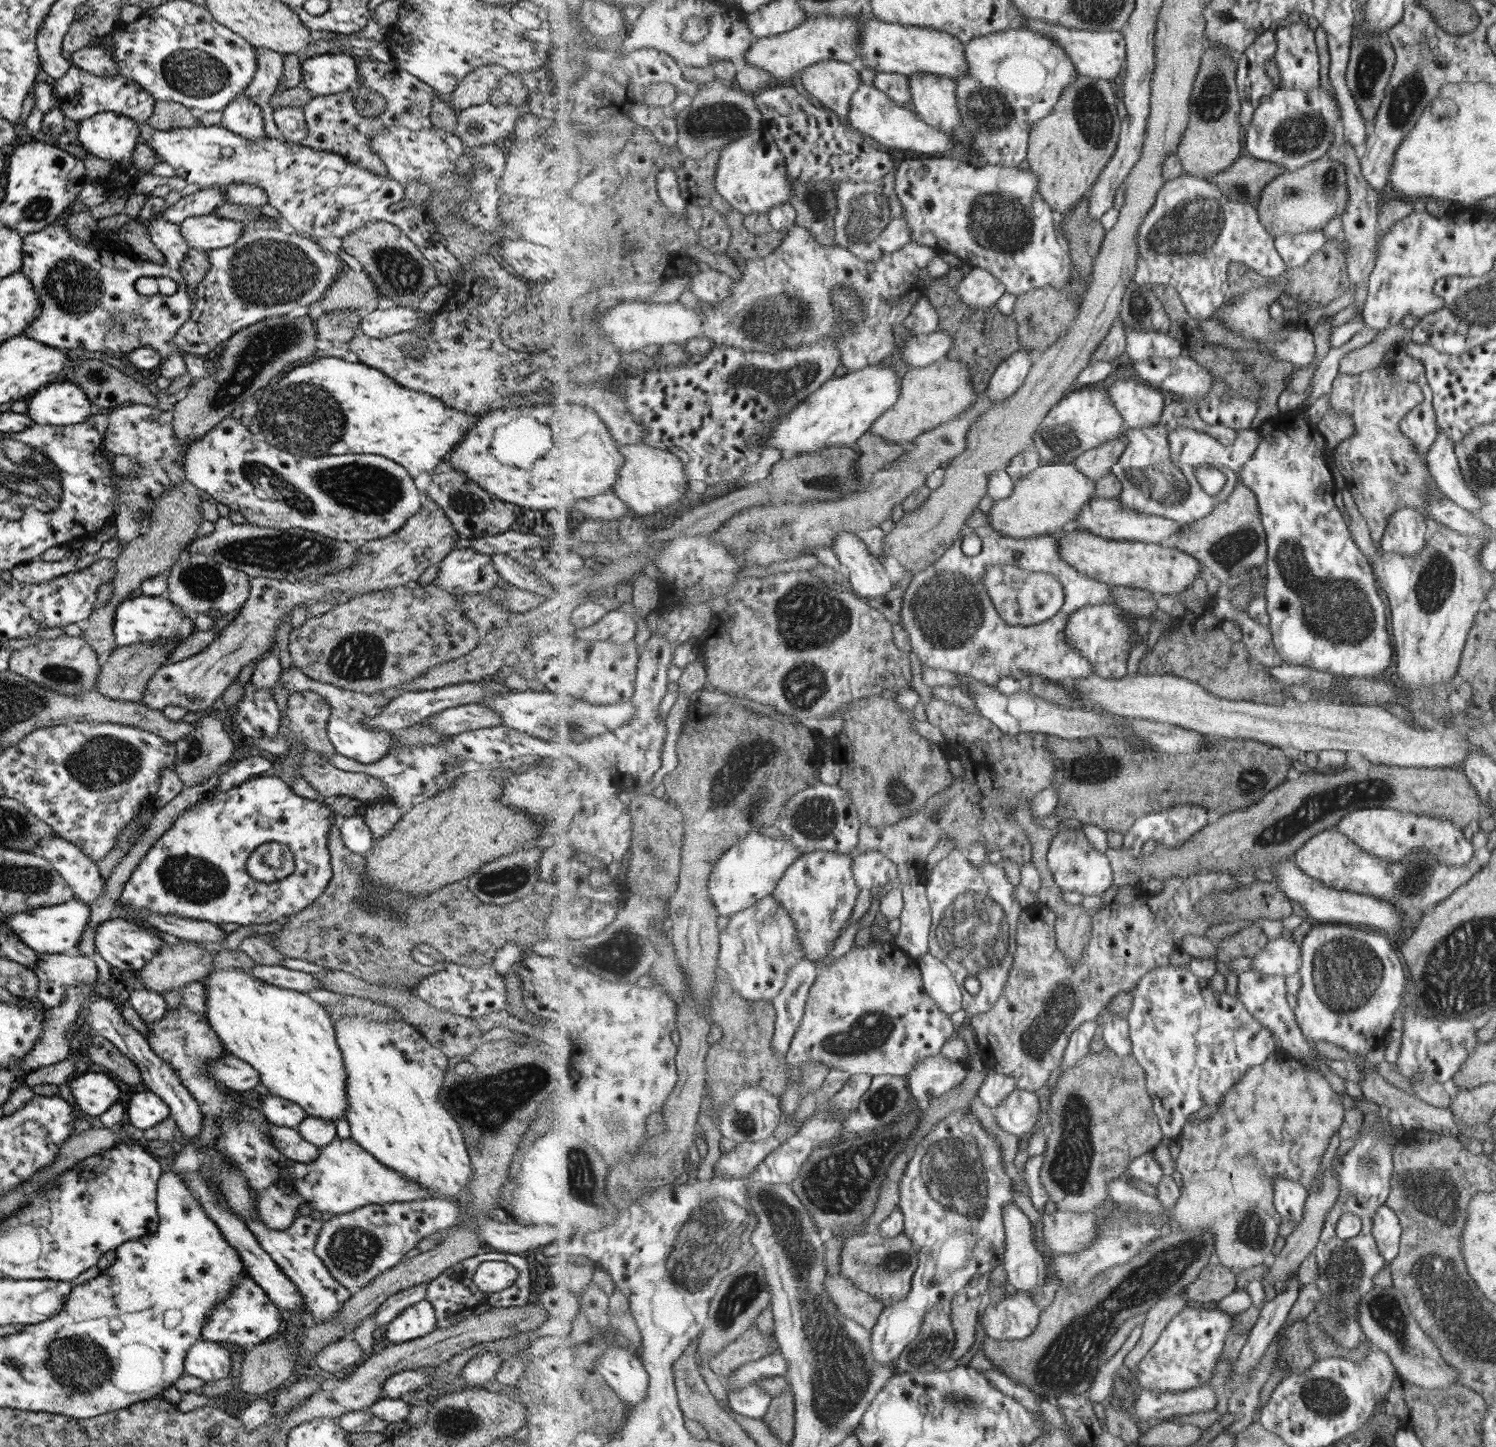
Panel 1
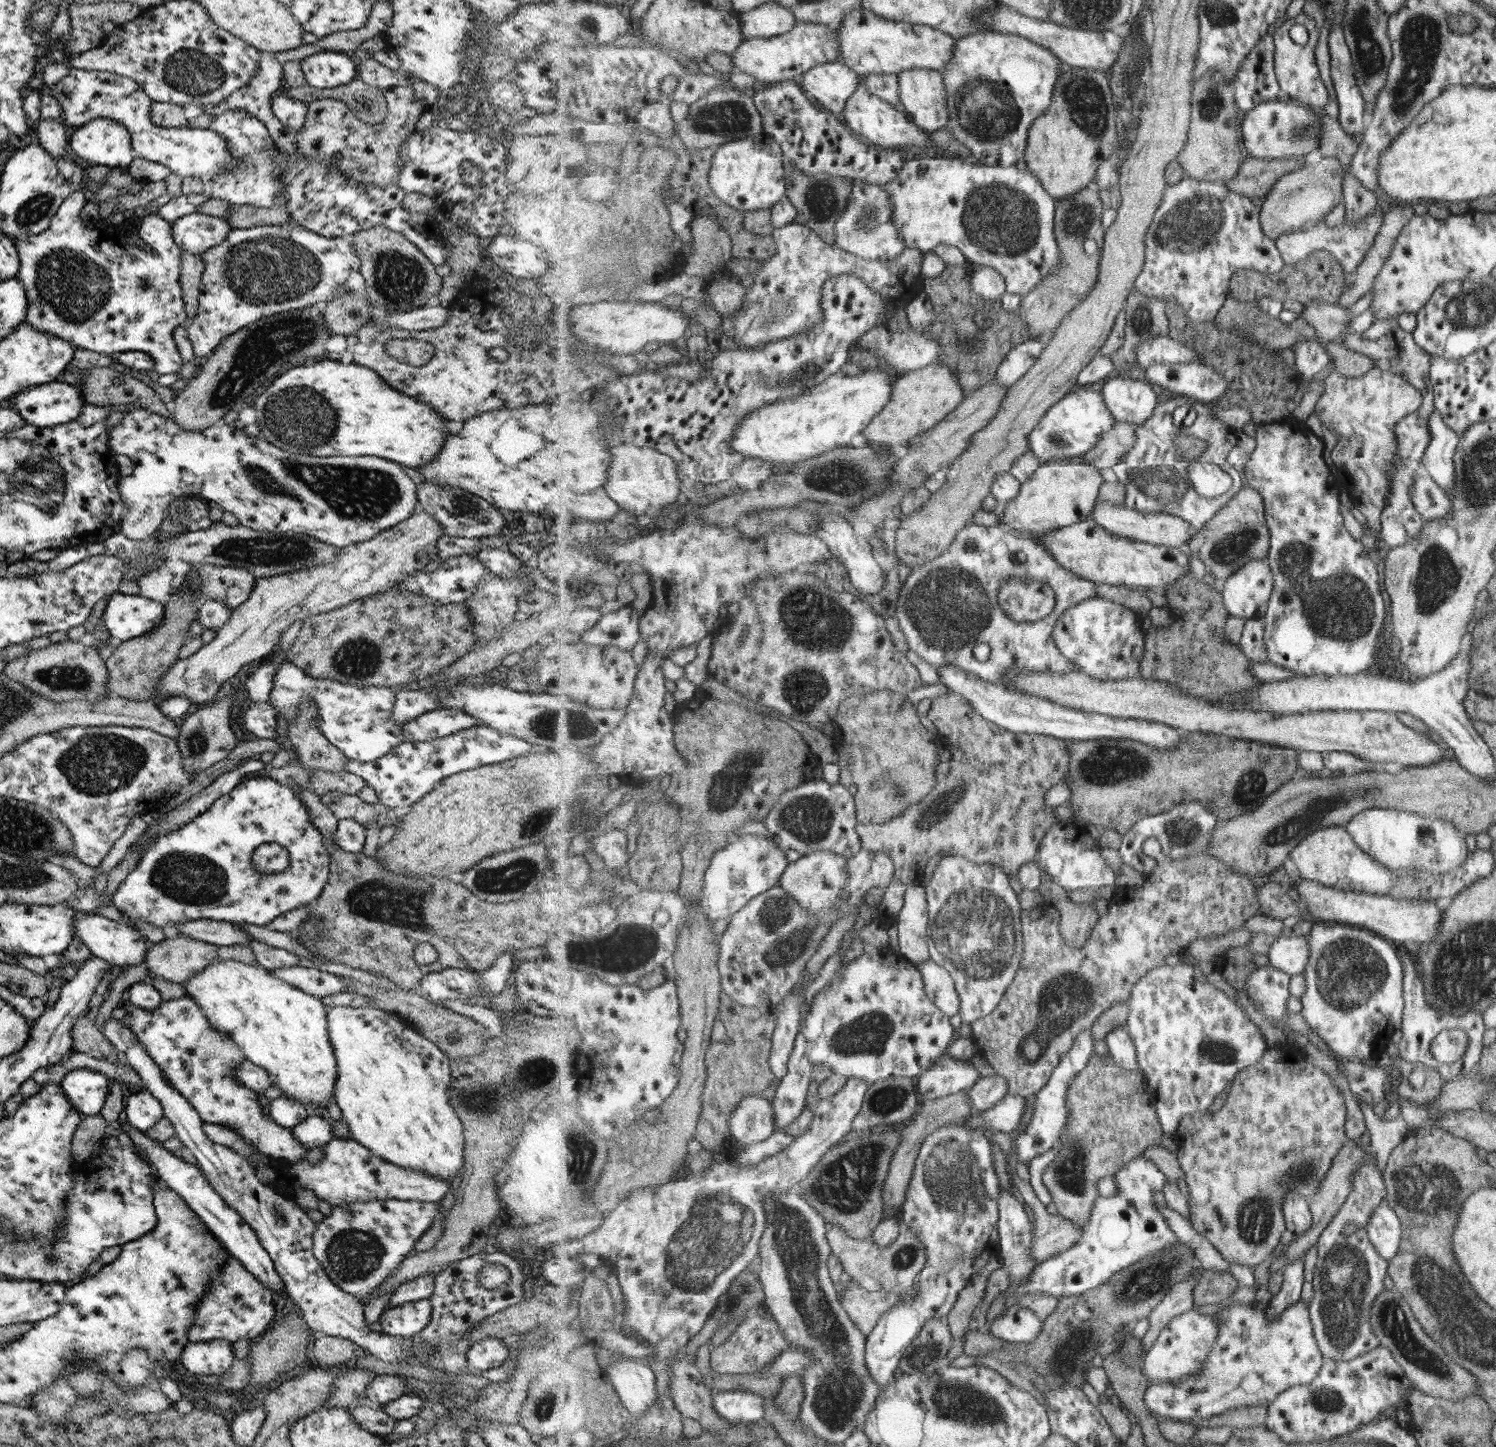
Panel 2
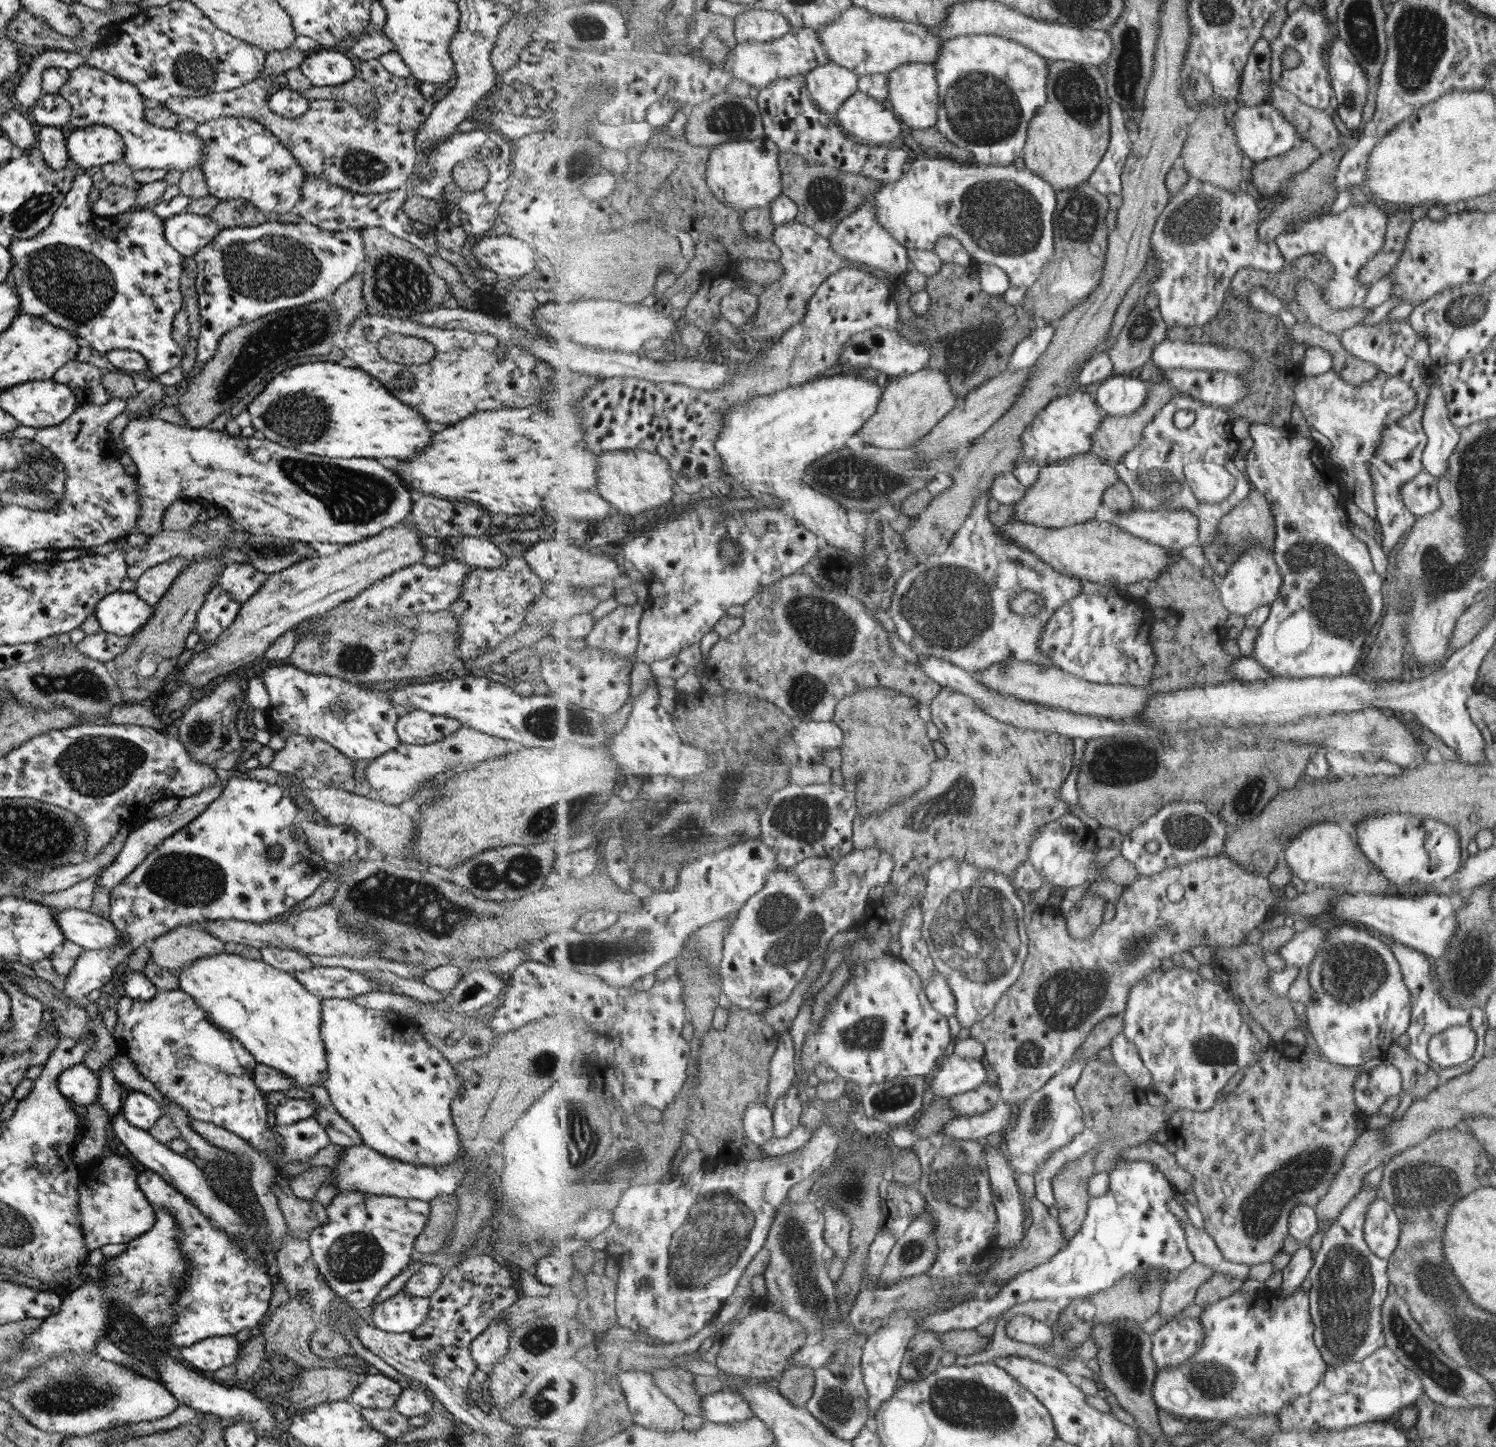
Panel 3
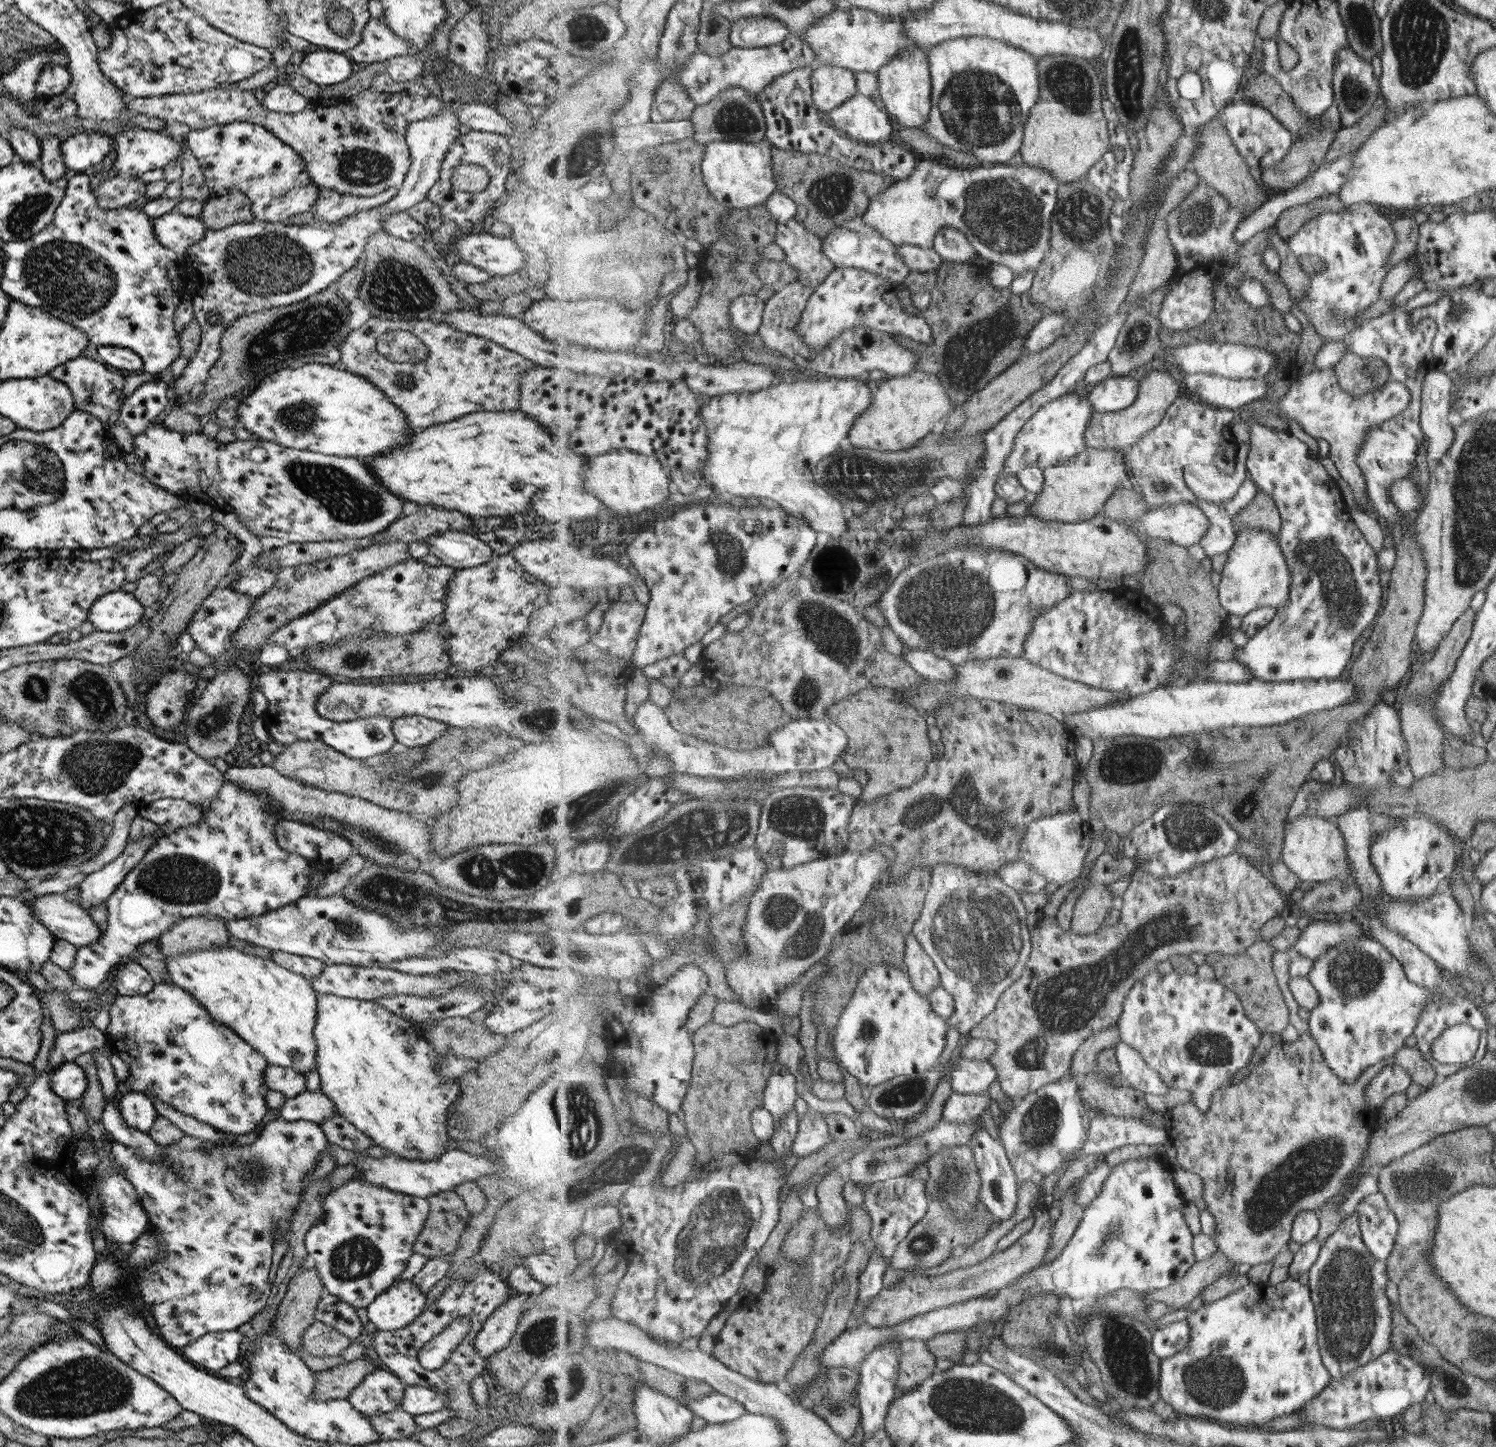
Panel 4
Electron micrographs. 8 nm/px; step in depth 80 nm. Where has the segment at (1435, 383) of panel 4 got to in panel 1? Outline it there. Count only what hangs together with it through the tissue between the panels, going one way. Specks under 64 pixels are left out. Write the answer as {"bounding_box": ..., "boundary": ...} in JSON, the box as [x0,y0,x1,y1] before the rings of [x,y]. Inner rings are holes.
{"bounding_box":[1425,428,1480,512],"boundary":[[[1441,428],[1436,429],[1437,438],[1425,456],[1426,467],[1438,489],[1451,502],[1467,511],[1477,512],[1480,500],[1465,484],[1457,463],[1454,446]]]}

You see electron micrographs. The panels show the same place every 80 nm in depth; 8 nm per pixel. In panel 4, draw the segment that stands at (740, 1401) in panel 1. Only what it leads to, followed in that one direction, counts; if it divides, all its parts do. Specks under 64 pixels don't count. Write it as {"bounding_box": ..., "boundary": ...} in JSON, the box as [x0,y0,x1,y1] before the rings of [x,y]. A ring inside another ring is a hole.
{"bounding_box":[688,1390,747,1424],"boundary":[[[716,1390],[703,1399],[693,1399],[688,1408],[707,1424],[726,1424],[745,1416],[747,1410],[743,1404]]]}

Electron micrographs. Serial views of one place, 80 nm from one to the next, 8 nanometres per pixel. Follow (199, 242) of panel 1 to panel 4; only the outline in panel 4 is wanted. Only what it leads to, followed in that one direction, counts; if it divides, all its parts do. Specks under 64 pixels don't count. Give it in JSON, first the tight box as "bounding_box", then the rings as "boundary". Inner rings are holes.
{"bounding_box":[152,212,207,256],"boundary":[[[169,212],[152,219],[152,231],[157,242],[179,256],[185,254],[190,244],[195,244],[207,230],[193,216]]]}

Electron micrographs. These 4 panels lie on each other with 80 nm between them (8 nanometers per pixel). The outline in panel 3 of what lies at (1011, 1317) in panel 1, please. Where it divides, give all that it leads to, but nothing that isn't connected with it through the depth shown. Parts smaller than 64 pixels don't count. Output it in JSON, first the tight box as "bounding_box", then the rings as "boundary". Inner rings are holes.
{"bounding_box":[1005,1314,1053,1346],"boundary":[[[1016,1314],[1005,1324],[1006,1335],[1013,1341],[1035,1346],[1053,1343],[1053,1329],[1031,1316]]]}

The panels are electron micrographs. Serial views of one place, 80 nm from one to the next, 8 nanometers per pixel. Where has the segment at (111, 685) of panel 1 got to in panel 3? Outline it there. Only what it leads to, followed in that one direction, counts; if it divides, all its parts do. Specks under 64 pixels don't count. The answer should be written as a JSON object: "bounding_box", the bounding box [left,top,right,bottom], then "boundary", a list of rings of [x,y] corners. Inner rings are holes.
{"bounding_box":[113,555,223,703],"boundary":[[[207,555],[187,563],[187,568],[177,575],[165,594],[154,604],[147,622],[135,632],[131,642],[113,660],[115,684],[127,703],[137,703],[147,698],[185,656],[184,640],[193,630],[197,611],[211,589],[214,576],[223,569],[219,555]]]}

